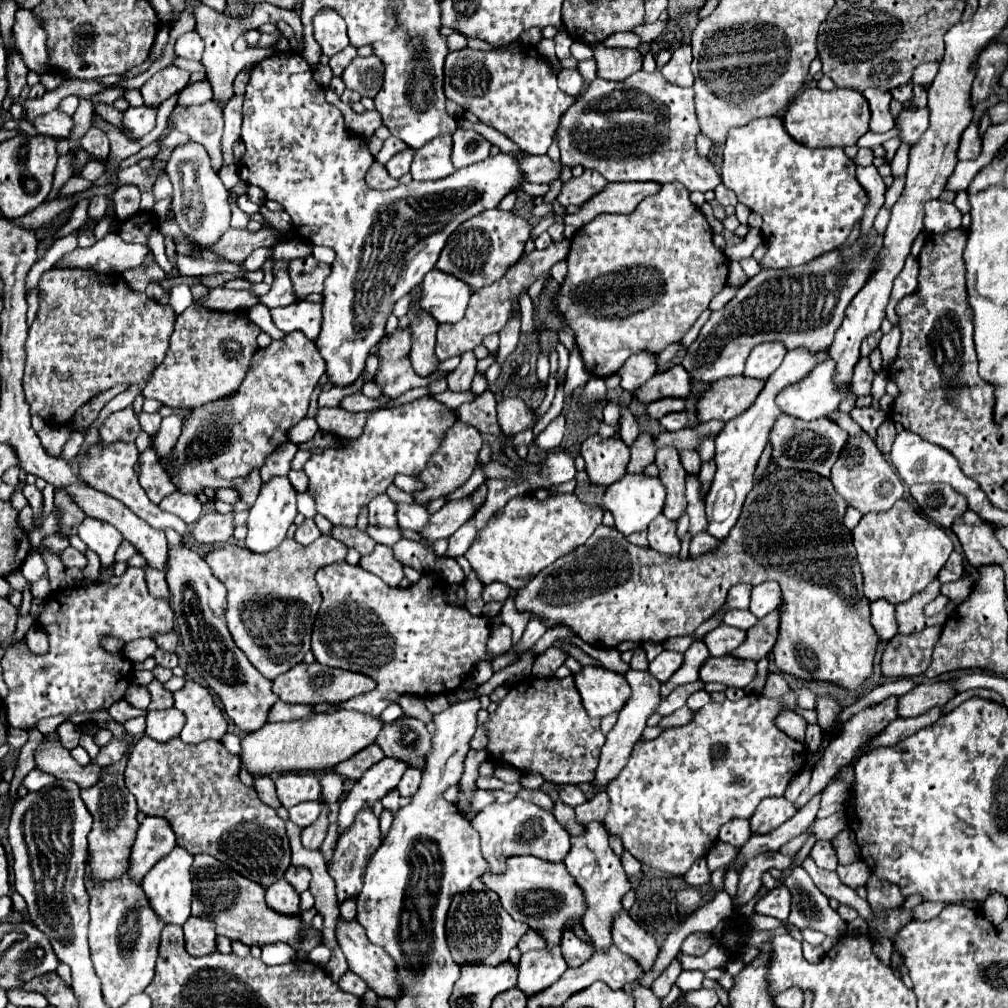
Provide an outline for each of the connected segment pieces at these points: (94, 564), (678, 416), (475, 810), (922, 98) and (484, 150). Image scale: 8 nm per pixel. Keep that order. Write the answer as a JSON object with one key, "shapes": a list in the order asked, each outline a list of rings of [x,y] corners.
{"shapes":[[[[89,549],[86,550],[85,556],[88,560],[88,564],[82,571],[83,576],[85,579],[97,581],[101,567],[99,556]]],[[[685,412],[667,414],[667,416],[663,416],[659,422],[661,422],[661,426],[663,426],[665,430],[669,430],[669,432],[675,432],[675,430],[681,430],[681,428],[685,428],[685,424],[687,424],[687,414],[685,414]]],[[[475,790],[475,792],[473,792],[471,812],[467,812],[467,814],[463,814],[463,816],[467,816],[467,820],[471,822],[471,818],[473,818],[475,814],[479,814],[479,810],[483,810],[487,804],[493,804],[493,802],[495,802],[495,796],[493,796],[491,792],[487,792],[487,790]]],[[[915,85],[913,88],[914,99],[913,102],[906,102],[903,107],[917,107],[922,108],[928,104],[928,93],[925,87]]],[[[455,130],[453,134],[453,164],[465,168],[483,162],[489,156],[491,144],[475,130]]]]}

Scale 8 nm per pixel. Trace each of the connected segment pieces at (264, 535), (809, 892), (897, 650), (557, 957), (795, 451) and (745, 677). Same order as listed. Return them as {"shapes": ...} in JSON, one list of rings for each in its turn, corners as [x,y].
{"shapes":[[[[275,476],[267,484],[261,486],[261,494],[257,496],[257,502],[249,510],[249,518],[247,518],[247,528],[249,528],[249,534],[245,538],[247,550],[251,550],[255,554],[263,554],[263,552],[269,552],[275,546],[279,546],[279,542],[283,542],[289,526],[293,524],[293,518],[297,516],[295,496],[297,496],[297,492],[291,486],[289,478],[285,478],[285,476]]],[[[801,866],[793,868],[783,884],[791,892],[791,914],[787,918],[791,924],[799,930],[819,930],[829,938],[845,934],[845,922],[833,908],[829,908],[829,900],[811,882],[811,876]]],[[[931,626],[909,636],[895,636],[883,656],[881,674],[887,678],[913,678],[931,664],[931,652],[941,636],[941,626]]],[[[559,946],[553,948],[553,952],[531,950],[527,954],[521,954],[517,988],[525,996],[533,996],[551,986],[553,982],[557,982],[565,970],[567,964],[563,960]]],[[[781,414],[775,422],[775,426],[771,428],[771,438],[769,438],[769,444],[773,448],[771,458],[775,458],[775,464],[779,468],[809,470],[809,472],[817,472],[817,474],[829,478],[831,466],[835,464],[847,438],[849,438],[849,434],[845,430],[841,430],[829,418],[817,418],[811,422],[803,422],[799,418],[791,418],[787,414]]],[[[731,656],[709,658],[701,670],[699,678],[703,682],[723,682],[727,686],[745,688],[757,676],[757,664],[753,660],[739,660]]]]}

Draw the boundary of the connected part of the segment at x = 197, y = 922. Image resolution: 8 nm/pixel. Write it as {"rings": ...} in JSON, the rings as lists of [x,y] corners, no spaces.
{"rings":[[[191,916],[183,924],[183,932],[185,932],[185,948],[191,956],[207,956],[217,950],[215,944],[217,934],[215,934],[215,924],[211,920]]]}

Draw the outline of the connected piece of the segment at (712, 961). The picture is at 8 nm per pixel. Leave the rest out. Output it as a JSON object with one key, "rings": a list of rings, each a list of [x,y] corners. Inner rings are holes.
{"rings":[[[713,944],[704,955],[699,957],[689,956],[685,952],[679,952],[679,956],[677,956],[683,970],[701,970],[701,972],[721,966],[723,962],[727,962],[727,958],[729,958],[727,952],[719,944]]]}

